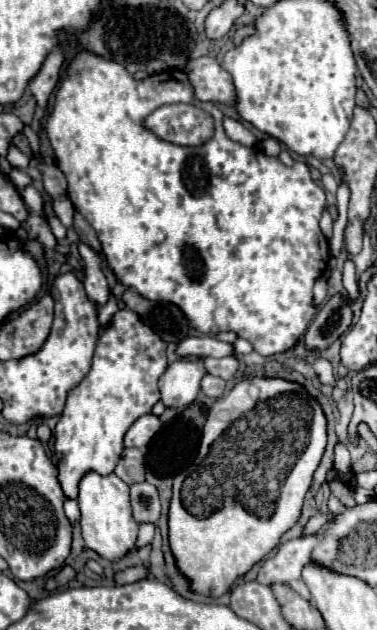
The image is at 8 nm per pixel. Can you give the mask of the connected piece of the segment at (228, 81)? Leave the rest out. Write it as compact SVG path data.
M202 56L190 60L186 66L186 74L192 80L192 86L196 88L198 100L236 106L236 88L232 76L218 64L216 58Z

